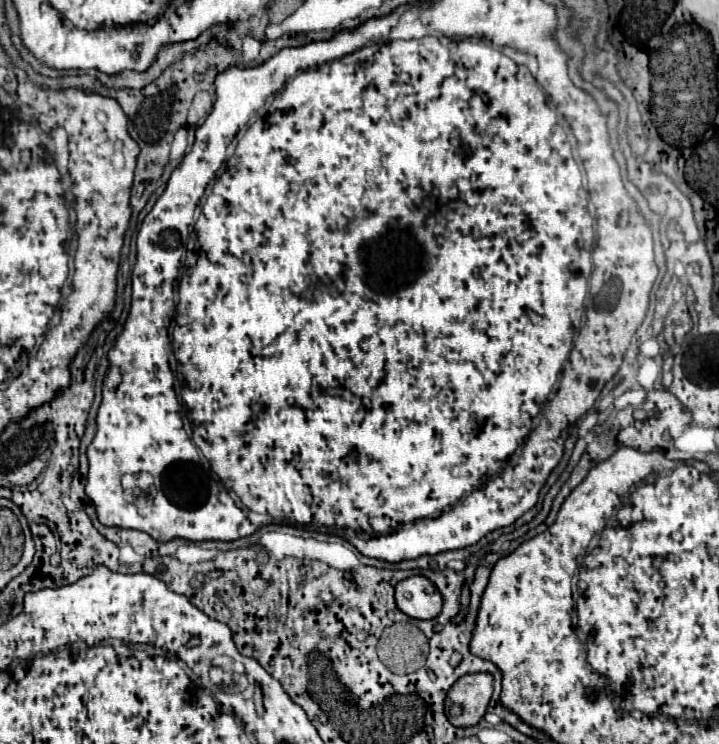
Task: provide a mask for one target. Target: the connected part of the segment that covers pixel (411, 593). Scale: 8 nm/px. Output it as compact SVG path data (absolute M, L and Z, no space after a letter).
M421 575L397 583L395 601L397 607L413 619L435 619L443 607L443 599L437 587Z

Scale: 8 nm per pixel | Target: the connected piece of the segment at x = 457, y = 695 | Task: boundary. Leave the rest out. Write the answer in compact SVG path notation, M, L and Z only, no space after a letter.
M489 673L463 675L447 691L447 701L445 701L447 711L453 703L461 703L463 713L459 717L449 717L449 721L457 727L477 725L483 713L487 711L491 693L493 693L493 677Z

